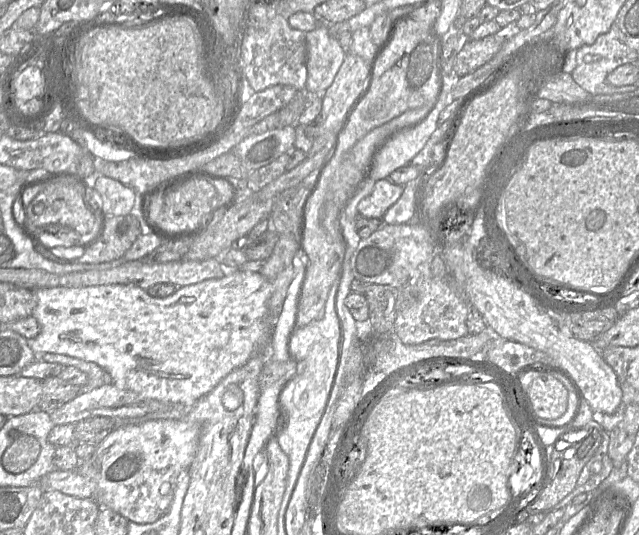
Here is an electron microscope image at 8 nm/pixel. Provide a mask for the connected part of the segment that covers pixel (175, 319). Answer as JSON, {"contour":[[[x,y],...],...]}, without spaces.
{"contour":[[[240,269],[238,270],[228,270],[229,272],[223,278],[220,279],[210,279],[205,280],[197,284],[188,285],[179,288],[174,294],[166,298],[154,298],[148,294],[148,292],[138,286],[135,285],[120,285],[120,284],[111,284],[111,285],[100,285],[100,286],[87,286],[87,287],[76,287],[76,288],[67,288],[67,287],[53,287],[53,288],[43,288],[35,291],[37,304],[32,312],[32,316],[36,318],[40,325],[39,334],[32,339],[28,340],[28,344],[32,351],[38,356],[43,353],[57,353],[63,354],[70,357],[78,358],[87,362],[92,362],[97,364],[106,370],[111,378],[113,383],[124,390],[130,390],[135,393],[138,393],[142,396],[152,398],[155,400],[159,400],[162,402],[168,402],[173,405],[183,405],[187,408],[192,407],[197,401],[206,396],[209,392],[211,392],[228,374],[230,374],[236,368],[244,365],[251,357],[256,356],[260,352],[269,352],[269,360],[270,360],[270,349],[271,349],[271,330],[268,328],[266,324],[266,314],[268,307],[268,300],[272,294],[272,285],[271,283],[260,273],[258,272],[245,272]]]}

